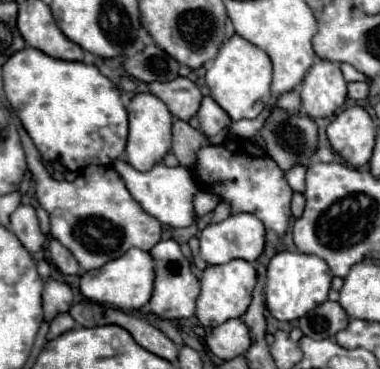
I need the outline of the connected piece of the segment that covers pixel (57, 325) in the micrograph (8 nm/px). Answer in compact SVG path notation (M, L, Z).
M60 314L60 316L56 316L56 318L50 322L48 340L54 340L54 338L58 338L60 334L64 334L64 332L68 332L68 330L72 330L72 328L76 328L76 322L74 322L74 318L72 318L70 314Z

